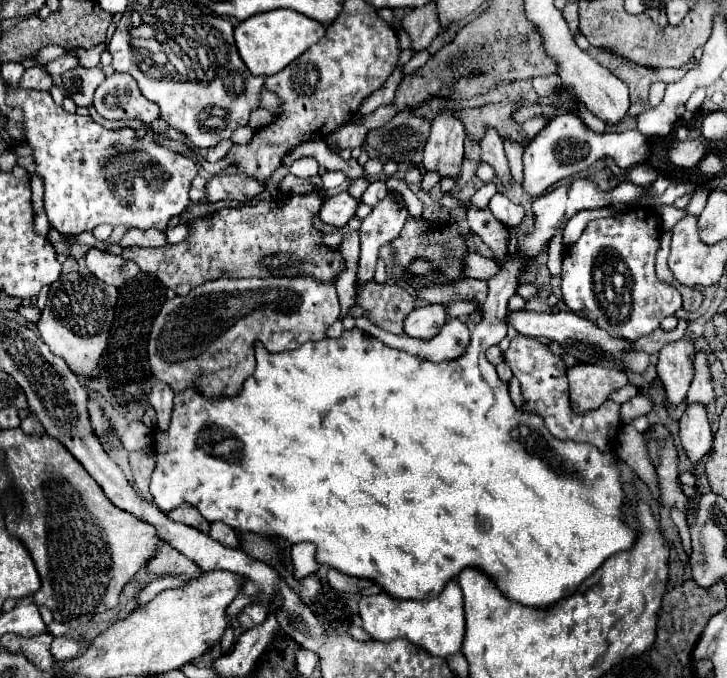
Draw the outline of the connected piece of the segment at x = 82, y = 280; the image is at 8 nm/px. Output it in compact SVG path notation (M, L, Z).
M81 270L63 272L57 282L51 284L47 304L37 322L41 340L59 354L77 376L95 378L99 374L99 358L107 346L109 328L113 324L117 304L117 288L99 282L93 274Z

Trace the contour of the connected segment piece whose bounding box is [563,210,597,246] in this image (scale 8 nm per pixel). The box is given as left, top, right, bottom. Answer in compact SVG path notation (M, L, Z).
M581 210L581 212L577 212L577 214L565 224L565 228L563 228L563 244L565 244L565 246L575 244L577 238L581 236L581 232L585 230L585 224L591 222L591 220L595 220L595 216L597 216L597 214L593 214L593 210Z

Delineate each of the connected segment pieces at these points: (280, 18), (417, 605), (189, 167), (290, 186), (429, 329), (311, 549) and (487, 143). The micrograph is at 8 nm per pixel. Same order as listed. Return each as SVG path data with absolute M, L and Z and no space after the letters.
M271 10L243 20L235 28L237 48L253 76L273 76L325 36L327 28L295 10Z
M457 580L447 582L443 592L433 600L399 600L389 596L387 592L363 596L359 600L359 616L363 620L363 630L373 640L393 642L403 638L439 658L447 658L451 654L461 652L465 636L465 620L463 620L463 592Z
M7 84L5 100L11 108L23 112L23 138L35 158L35 174L43 178L45 186L45 214L49 224L61 234L79 234L93 230L99 224L125 224L129 228L159 228L165 230L171 216L179 216L189 204L189 186L197 174L193 160L187 154L175 152L157 142L157 132L147 130L143 138L133 128L107 130L91 116L69 114L57 106L49 92L25 90Z
M287 174L285 180L281 182L281 190L285 194L305 194L305 192L313 192L313 190L319 190L321 188L321 178L315 176L315 178L297 178L293 174Z
M445 304L415 308L405 320L405 332L413 338L433 338L435 334L439 334L439 330L447 320L449 312Z
M294 544L291 548L291 561L293 565L294 577L297 580L309 576L311 572L317 572L317 562L315 562L315 546L313 544Z
M495 128L485 130L483 138L481 138L481 160L491 164L495 168L495 174L503 180L503 184L511 182L511 174L509 174L509 164L503 152L503 144L501 144L501 136L497 134Z

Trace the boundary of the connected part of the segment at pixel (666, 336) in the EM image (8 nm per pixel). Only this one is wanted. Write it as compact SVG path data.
M678 319L678 325L673 331L661 331L658 328L651 334L641 337L632 343L633 350L643 350L649 354L658 352L665 344L677 341L684 336L688 324L684 319Z

